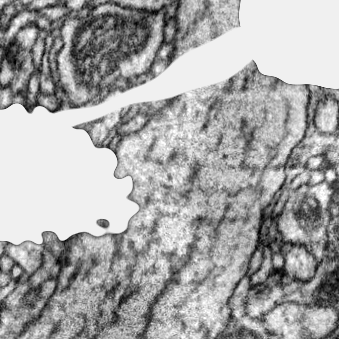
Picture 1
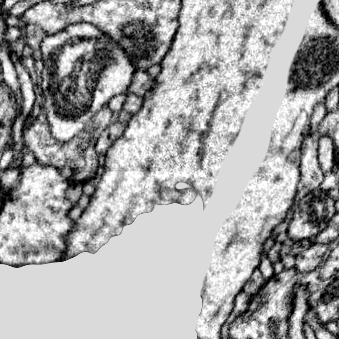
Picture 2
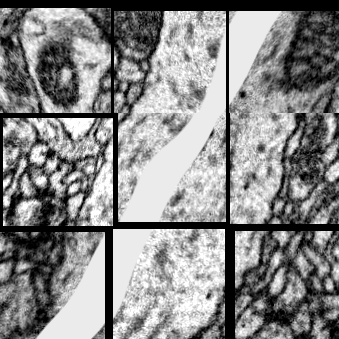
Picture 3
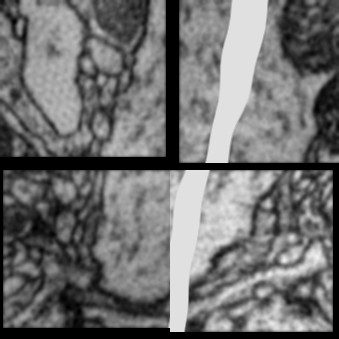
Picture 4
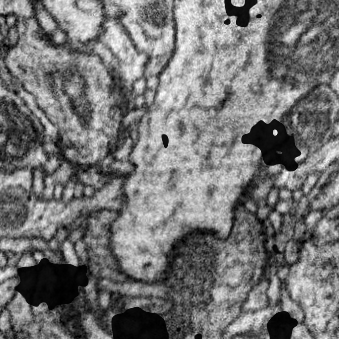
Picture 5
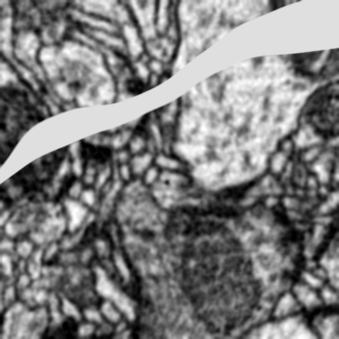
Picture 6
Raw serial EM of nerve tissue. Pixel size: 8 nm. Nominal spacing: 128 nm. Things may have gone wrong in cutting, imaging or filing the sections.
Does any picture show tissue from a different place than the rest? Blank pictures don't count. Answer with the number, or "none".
none

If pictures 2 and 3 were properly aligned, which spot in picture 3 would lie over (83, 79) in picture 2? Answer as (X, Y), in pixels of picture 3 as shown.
(76, 66)

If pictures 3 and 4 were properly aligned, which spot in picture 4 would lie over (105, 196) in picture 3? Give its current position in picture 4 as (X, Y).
(116, 193)

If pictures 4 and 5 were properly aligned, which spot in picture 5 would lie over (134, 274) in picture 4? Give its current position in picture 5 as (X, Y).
(137, 286)

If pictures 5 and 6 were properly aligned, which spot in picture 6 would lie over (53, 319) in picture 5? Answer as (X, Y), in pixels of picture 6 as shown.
(91, 335)

